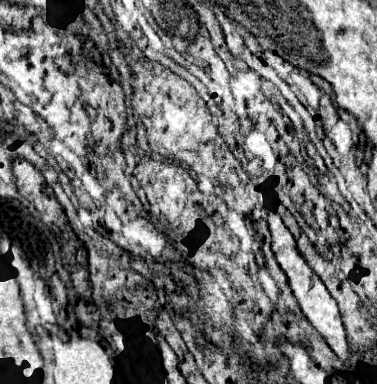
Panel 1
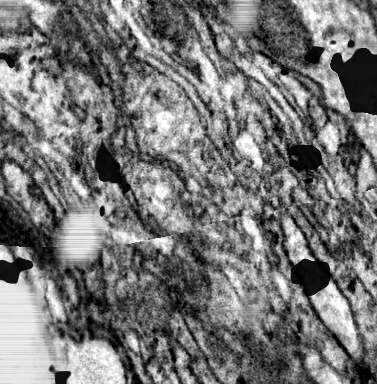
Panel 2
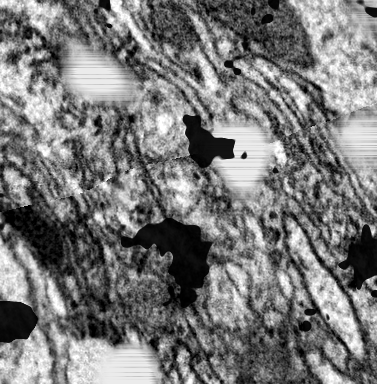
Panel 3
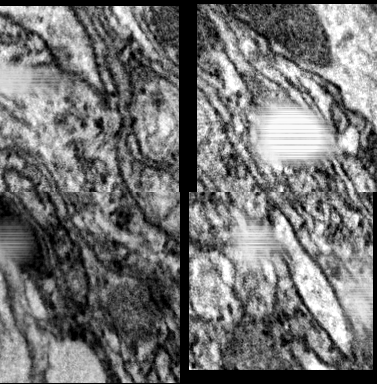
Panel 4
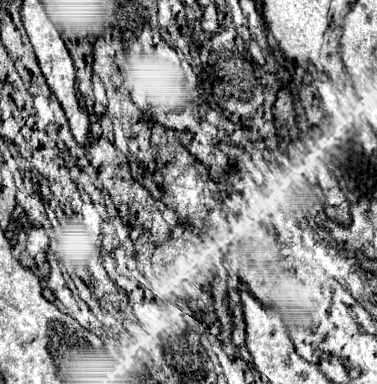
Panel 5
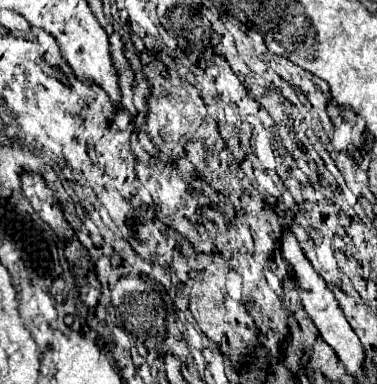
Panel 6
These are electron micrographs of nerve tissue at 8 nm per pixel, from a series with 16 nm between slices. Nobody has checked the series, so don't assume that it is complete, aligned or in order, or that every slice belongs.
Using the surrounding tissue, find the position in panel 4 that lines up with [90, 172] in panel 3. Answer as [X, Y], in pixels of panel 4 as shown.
[92, 174]

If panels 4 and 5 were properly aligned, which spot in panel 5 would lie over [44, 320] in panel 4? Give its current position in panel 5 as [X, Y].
[322, 80]

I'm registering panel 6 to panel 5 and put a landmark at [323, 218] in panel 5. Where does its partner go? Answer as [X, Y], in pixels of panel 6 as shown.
[43, 171]

